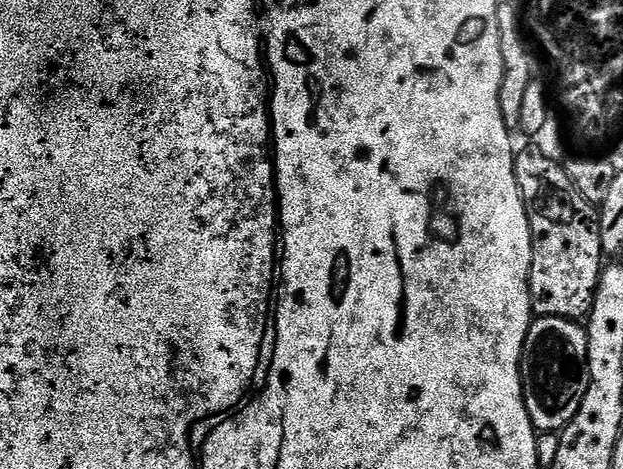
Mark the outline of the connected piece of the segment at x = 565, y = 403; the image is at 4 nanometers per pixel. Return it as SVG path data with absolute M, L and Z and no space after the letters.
M562 317L533 318L528 326L524 352L520 362L520 376L524 386L526 413L530 413L530 421L537 432L561 432L564 426L574 421L574 413L582 405L582 397L586 397L590 385L590 369L588 368L588 332L579 322Z

